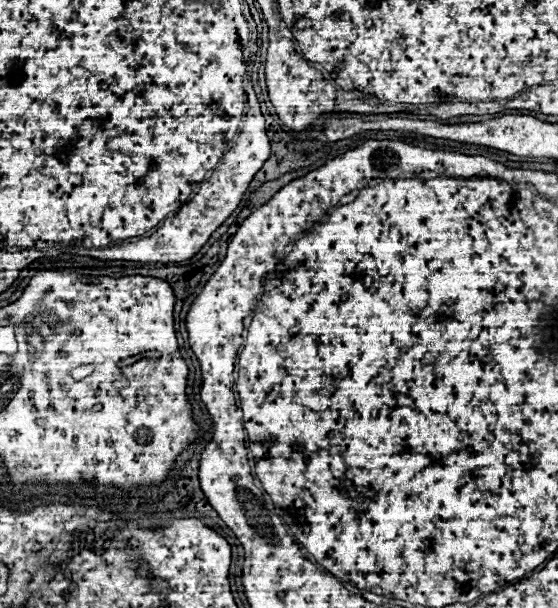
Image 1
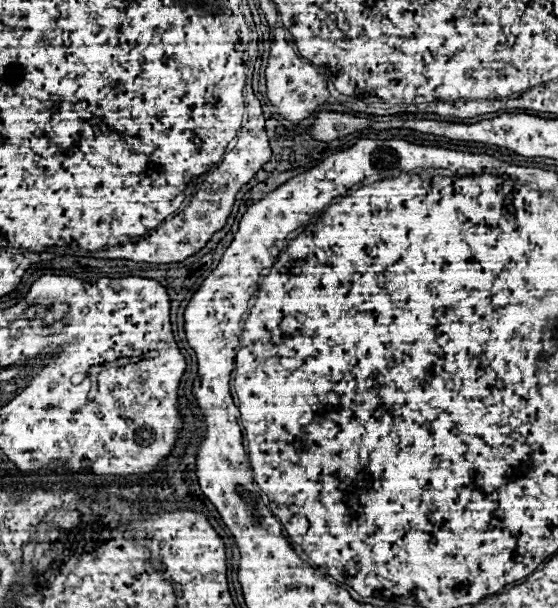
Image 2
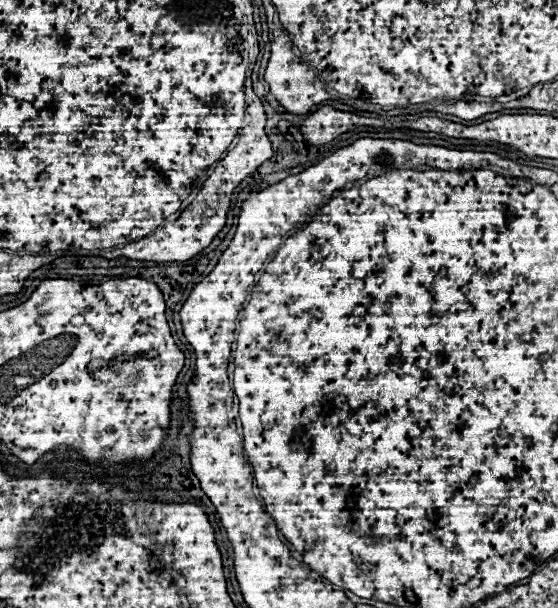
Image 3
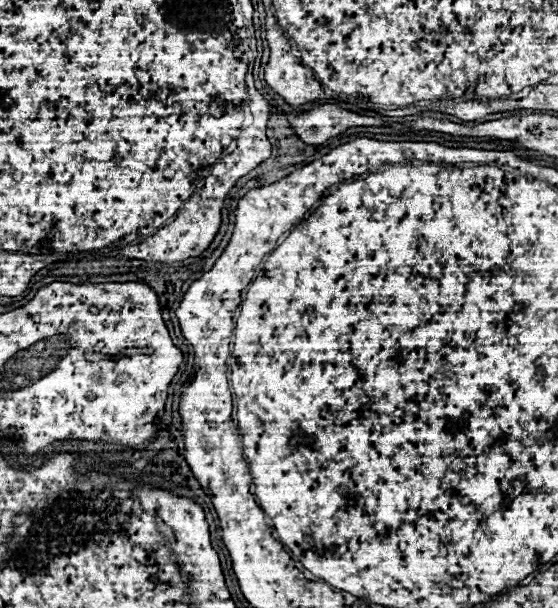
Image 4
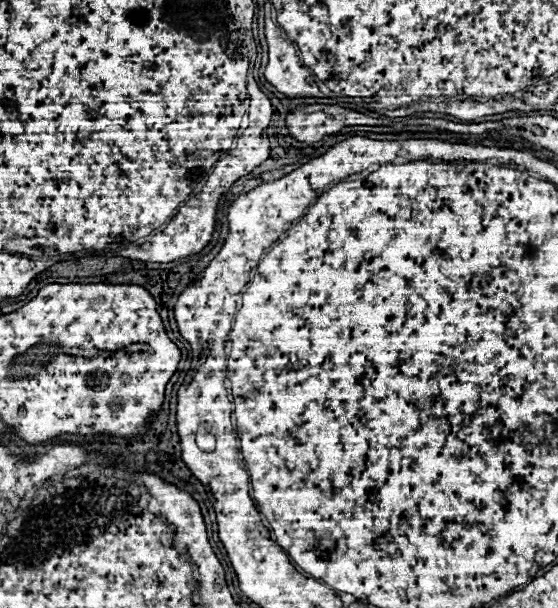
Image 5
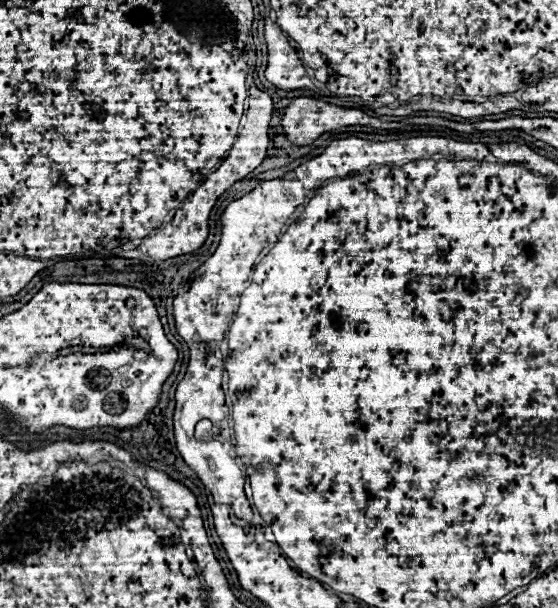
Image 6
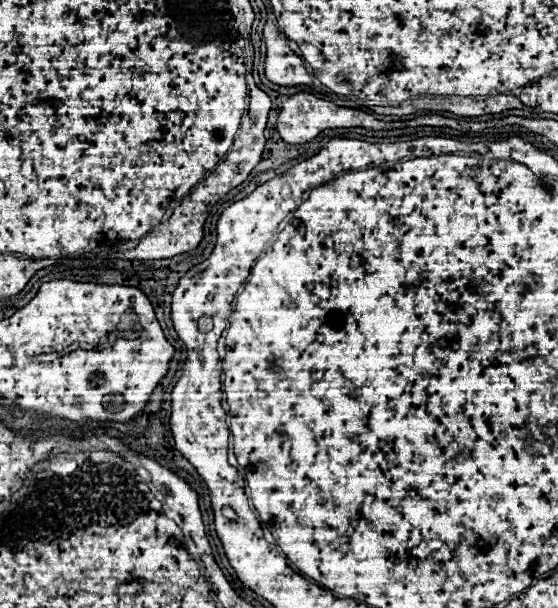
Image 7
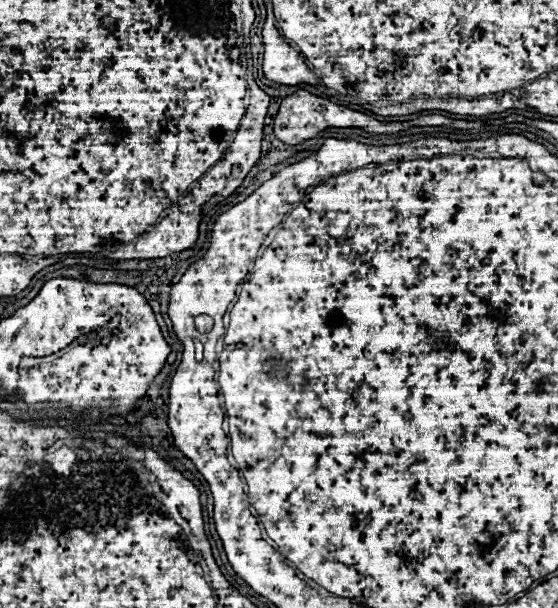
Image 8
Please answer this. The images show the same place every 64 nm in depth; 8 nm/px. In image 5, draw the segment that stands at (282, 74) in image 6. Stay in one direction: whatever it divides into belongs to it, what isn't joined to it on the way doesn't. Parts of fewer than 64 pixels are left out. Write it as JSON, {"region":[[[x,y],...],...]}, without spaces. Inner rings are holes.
{"region":[[[266,38],[270,60],[264,70],[266,80],[288,98],[322,98],[316,76],[300,62],[288,38]]]}

